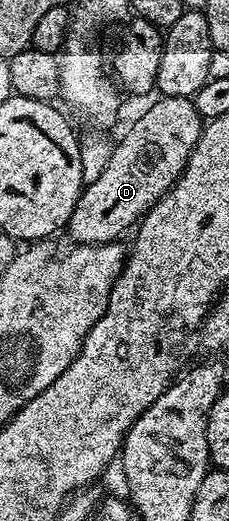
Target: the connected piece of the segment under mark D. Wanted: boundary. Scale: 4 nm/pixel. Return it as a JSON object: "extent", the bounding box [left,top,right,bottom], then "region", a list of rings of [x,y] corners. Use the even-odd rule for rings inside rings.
{"extent":[65,96,205,246],"region":[[[162,96],[156,99],[156,102],[124,132],[123,139],[112,145],[109,162],[105,165],[101,176],[96,181],[84,185],[81,196],[73,208],[73,216],[65,227],[66,233],[71,233],[72,243],[97,246],[100,242],[122,239],[124,237],[122,234],[127,229],[130,231],[144,214],[148,214],[170,192],[175,181],[183,175],[183,169],[201,136],[205,120],[197,112],[192,99]]]}

